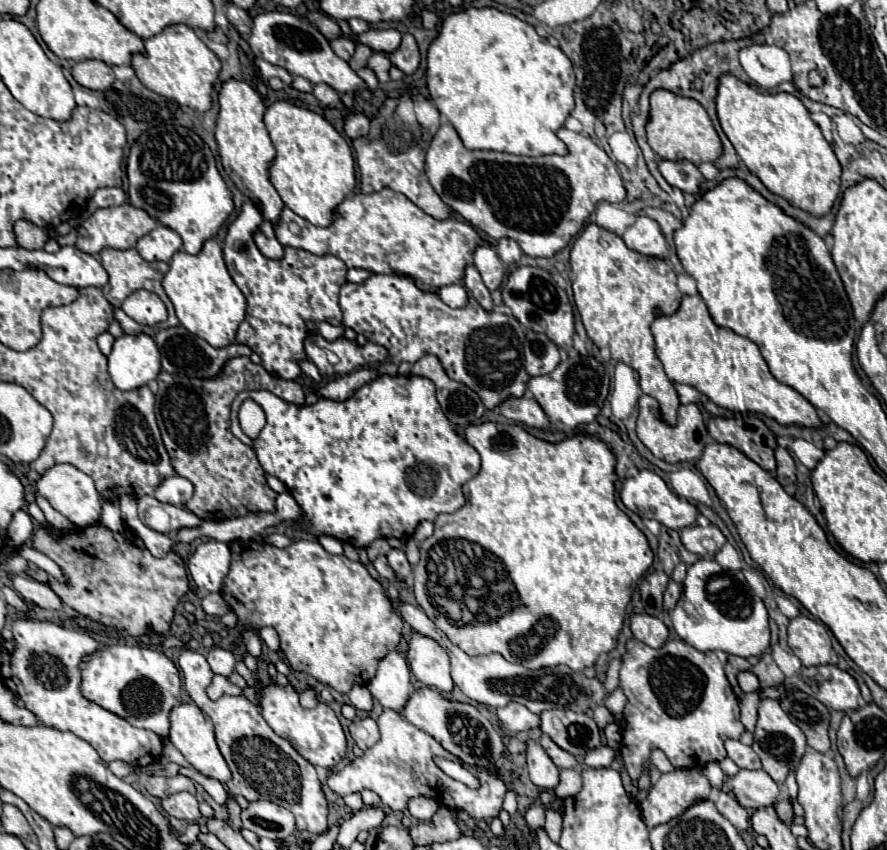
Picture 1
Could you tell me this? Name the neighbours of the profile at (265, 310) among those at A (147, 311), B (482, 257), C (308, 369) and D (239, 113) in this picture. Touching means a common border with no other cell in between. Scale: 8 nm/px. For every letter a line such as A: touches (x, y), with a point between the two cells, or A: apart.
A: apart
B: apart
C: touches (299, 365)
D: touches (257, 206)

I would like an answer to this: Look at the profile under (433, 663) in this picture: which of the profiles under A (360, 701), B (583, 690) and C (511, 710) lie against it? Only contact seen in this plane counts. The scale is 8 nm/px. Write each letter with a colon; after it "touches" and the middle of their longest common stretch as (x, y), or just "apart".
A: apart
B: touches (442, 647)
C: apart

